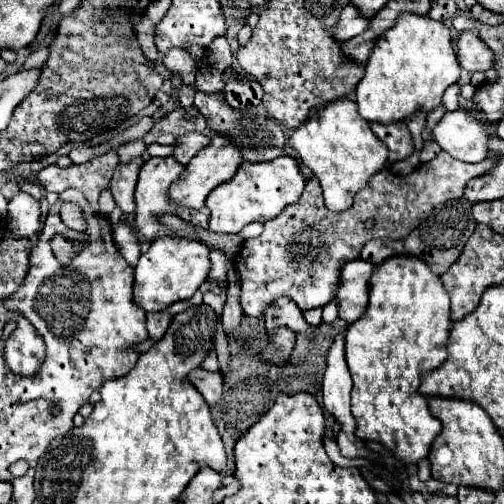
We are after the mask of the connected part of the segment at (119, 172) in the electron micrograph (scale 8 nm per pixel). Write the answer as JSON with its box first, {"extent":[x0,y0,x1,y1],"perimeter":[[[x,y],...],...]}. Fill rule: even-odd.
{"extent":[110,158,144,214],"perimeter":[[[136,158],[128,164],[118,164],[110,182],[110,190],[112,196],[118,204],[118,208],[124,214],[132,214],[134,212],[134,190],[136,190],[136,182],[138,182],[138,172],[142,168],[144,160]]]}

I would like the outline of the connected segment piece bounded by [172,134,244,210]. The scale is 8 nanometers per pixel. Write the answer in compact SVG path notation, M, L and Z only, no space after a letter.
M216 134L210 144L200 150L186 166L186 172L182 174L180 182L176 182L176 186L172 186L172 202L176 202L178 206L186 206L186 208L202 208L204 202L206 202L206 196L216 188L220 186L222 182L228 182L236 176L240 164L244 162L240 150L236 144L230 142L228 136L222 136L222 134Z

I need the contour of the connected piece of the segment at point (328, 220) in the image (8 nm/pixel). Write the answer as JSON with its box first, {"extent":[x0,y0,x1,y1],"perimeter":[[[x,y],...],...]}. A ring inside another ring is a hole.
{"extent":[234,150,500,318],"perimeter":[[[442,150],[434,160],[418,166],[408,176],[380,170],[370,178],[368,186],[356,194],[354,204],[344,212],[328,210],[322,200],[320,182],[310,178],[300,200],[286,206],[286,210],[276,218],[264,222],[264,232],[256,238],[244,240],[240,254],[234,258],[234,268],[240,276],[240,306],[244,314],[258,318],[274,298],[280,296],[292,298],[302,312],[326,306],[336,298],[344,264],[360,258],[364,240],[356,240],[356,232],[360,232],[360,238],[368,240],[406,238],[438,204],[462,198],[466,184],[472,178],[488,174],[498,160],[500,156],[492,156],[484,162],[468,164]],[[368,218],[374,218],[376,226],[370,234],[364,234],[364,222]]]}

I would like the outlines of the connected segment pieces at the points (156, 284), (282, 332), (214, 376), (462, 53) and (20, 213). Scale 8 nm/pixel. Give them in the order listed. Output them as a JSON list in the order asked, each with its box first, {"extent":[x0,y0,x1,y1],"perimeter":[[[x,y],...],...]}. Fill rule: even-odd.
[{"extent":[134,236,212,312],"perimeter":[[[162,236],[150,244],[150,250],[140,256],[134,268],[136,300],[146,312],[160,312],[172,302],[188,300],[208,280],[210,268],[212,268],[212,262],[210,262],[208,244],[188,240],[188,238]]]},{"extent":[264,328,296,364],"perimeter":[[[280,328],[274,334],[270,334],[270,346],[264,350],[264,360],[274,362],[274,364],[284,364],[294,348],[296,334],[288,328]]]},{"extent":[188,370,224,406],"perimeter":[[[192,370],[192,374],[188,374],[190,382],[202,392],[202,396],[206,398],[206,402],[210,406],[218,406],[224,398],[224,378],[220,372],[208,372],[208,370]]]},{"extent":[458,32,494,72],"perimeter":[[[462,32],[458,38],[458,62],[464,66],[468,72],[478,72],[478,70],[490,70],[494,66],[494,52],[484,46],[484,42],[472,34],[472,32]]]},{"extent":[8,194,40,238],"perimeter":[[[16,194],[8,202],[8,230],[14,238],[28,238],[40,230],[40,204],[28,194]]]}]

